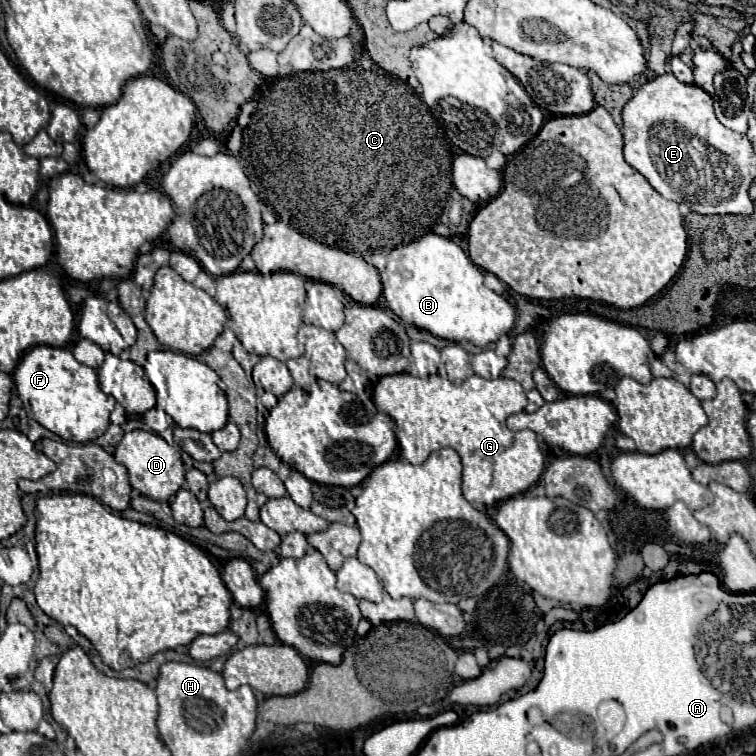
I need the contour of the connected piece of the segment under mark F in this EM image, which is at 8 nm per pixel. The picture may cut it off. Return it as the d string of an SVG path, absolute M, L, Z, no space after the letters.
M34 346L24 354L20 360L16 372L12 374L18 397L27 415L40 422L44 428L54 432L56 436L64 438L66 442L78 442L86 444L90 440L96 440L106 432L110 426L110 412L114 410L116 400L108 394L104 394L98 386L98 376L92 368L80 364L68 348L52 348L52 346Z

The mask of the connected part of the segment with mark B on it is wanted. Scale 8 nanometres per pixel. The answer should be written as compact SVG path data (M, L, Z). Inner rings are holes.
M426 234L402 248L394 248L380 276L388 308L402 322L428 330L438 338L452 342L466 340L478 348L486 348L514 326L516 312L500 296L506 292L505 284L492 273L487 272L484 277L484 270L458 244L438 234Z

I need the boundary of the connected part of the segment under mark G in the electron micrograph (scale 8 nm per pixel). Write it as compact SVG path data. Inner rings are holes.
M520 334L508 354L508 364L502 370L502 376L506 378L486 380L474 374L462 384L452 384L448 378L440 378L438 374L426 380L412 374L392 374L384 376L376 384L374 404L396 422L401 455L410 464L422 464L434 450L446 446L454 448L464 466L464 498L472 506L490 512L500 500L522 494L534 486L545 470L545 457L536 434L530 430L518 432L518 448L514 448L514 432L506 428L506 418L528 406L526 392L536 388L532 380L536 368L540 368L538 342L532 334Z

